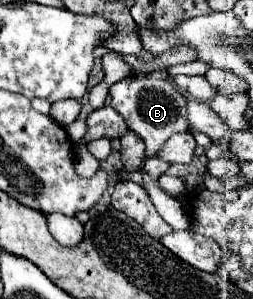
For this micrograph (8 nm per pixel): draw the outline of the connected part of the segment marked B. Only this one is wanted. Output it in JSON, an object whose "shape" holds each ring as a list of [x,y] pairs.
{"shape":[[[127,76],[121,82],[113,84],[109,94],[111,94],[111,108],[115,108],[123,116],[129,130],[135,132],[145,142],[147,158],[159,156],[169,136],[185,132],[189,128],[187,122],[189,100],[169,80],[159,80],[149,76]]]}

